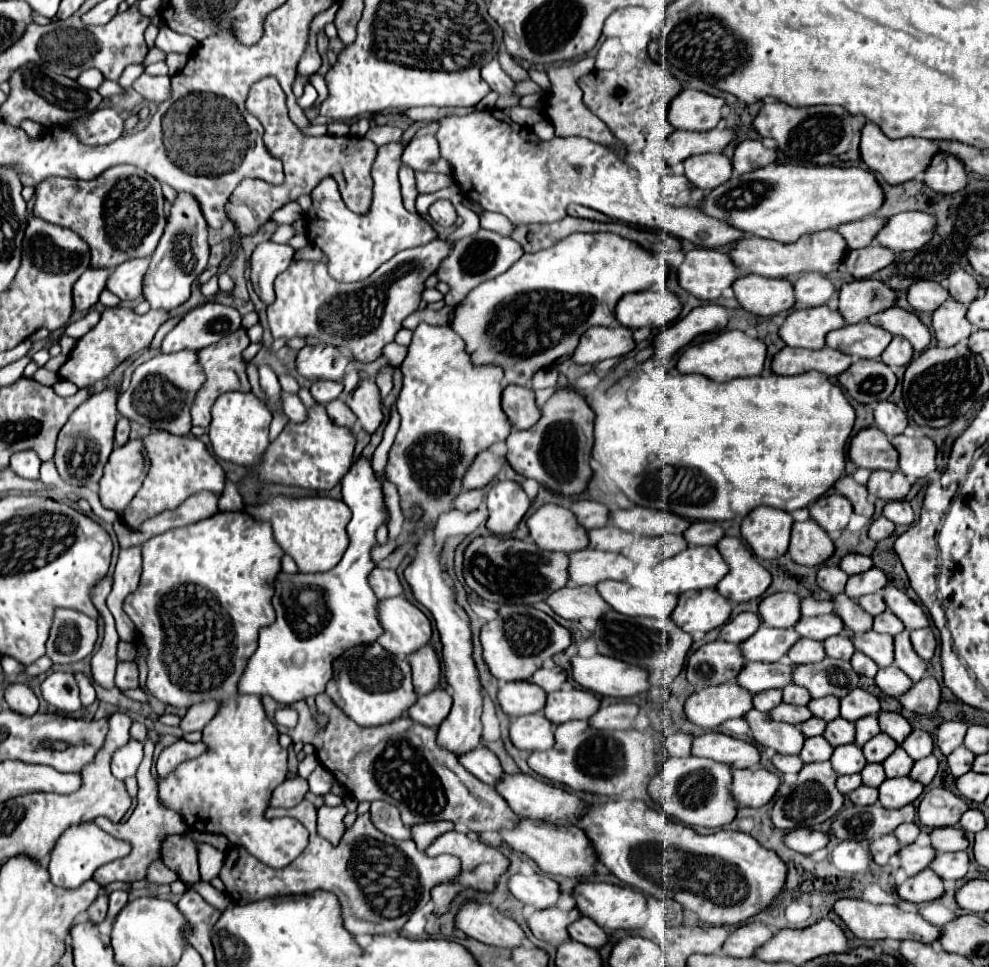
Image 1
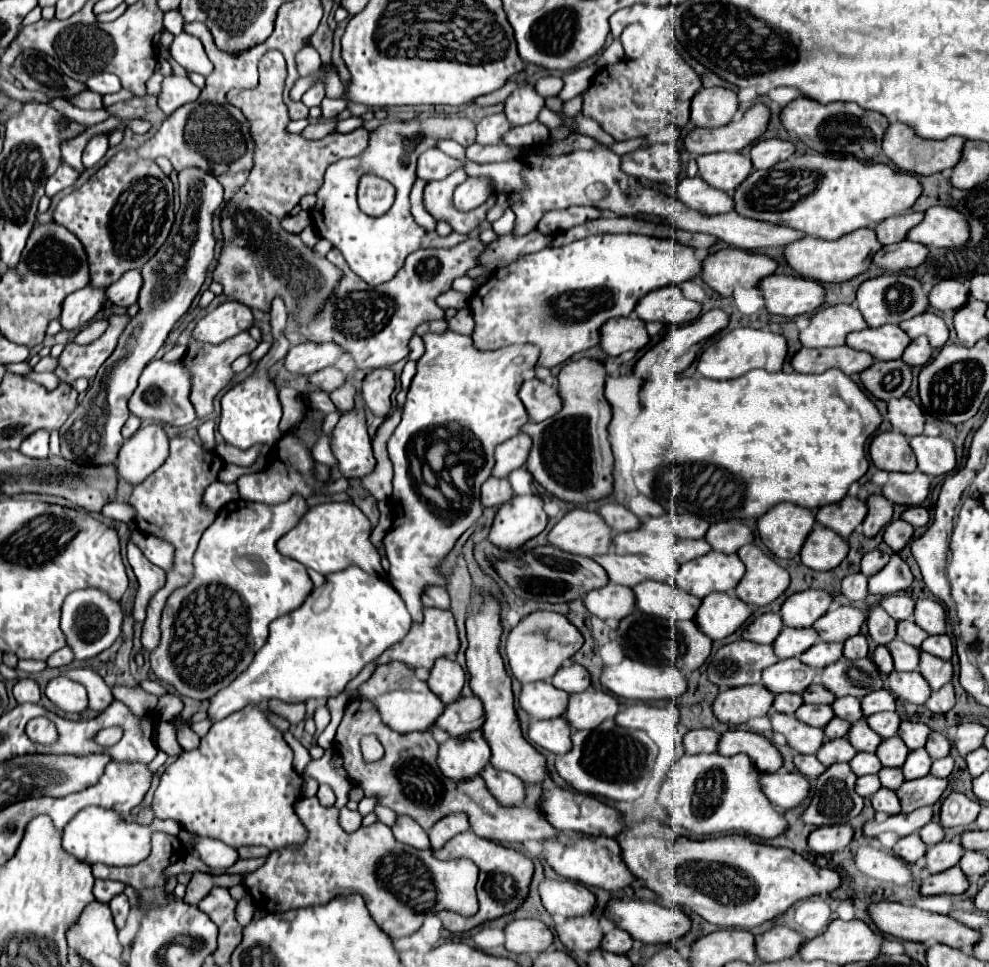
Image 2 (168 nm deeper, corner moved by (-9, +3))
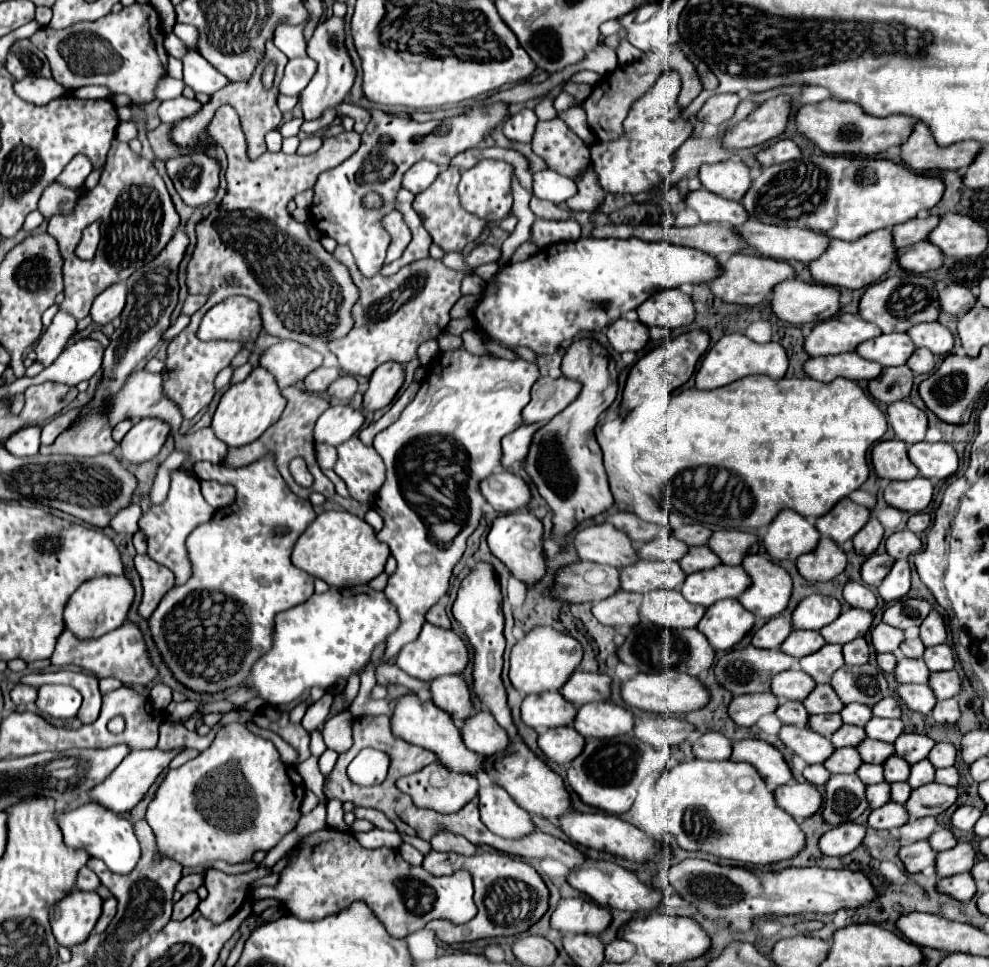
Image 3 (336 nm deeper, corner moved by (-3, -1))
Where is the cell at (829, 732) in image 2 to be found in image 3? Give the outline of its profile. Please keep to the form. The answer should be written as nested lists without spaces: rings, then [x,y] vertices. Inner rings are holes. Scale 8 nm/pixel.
[[[843,724],[833,736],[831,736],[831,742],[837,746],[837,748],[843,748],[843,746],[859,746],[859,742],[863,742],[867,738],[865,730],[861,726],[849,726],[849,724]]]

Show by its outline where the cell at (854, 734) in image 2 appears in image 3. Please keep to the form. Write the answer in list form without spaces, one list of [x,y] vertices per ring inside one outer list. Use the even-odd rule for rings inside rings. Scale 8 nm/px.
[[[871,738],[863,740],[863,742],[857,746],[857,750],[859,750],[861,758],[863,758],[865,762],[869,762],[869,764],[885,764],[885,760],[895,754],[893,744],[877,742],[877,740],[871,740]]]

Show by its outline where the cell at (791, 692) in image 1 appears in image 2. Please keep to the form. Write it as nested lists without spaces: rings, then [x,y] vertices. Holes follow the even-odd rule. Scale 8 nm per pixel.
[[[819,682],[811,684],[807,690],[801,692],[803,702],[805,704],[831,704],[835,700],[835,694],[831,694],[825,686],[821,686]]]

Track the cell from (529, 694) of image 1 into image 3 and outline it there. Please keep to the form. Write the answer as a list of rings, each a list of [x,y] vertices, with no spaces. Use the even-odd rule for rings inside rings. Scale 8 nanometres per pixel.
[[[561,692],[529,694],[521,706],[523,722],[531,728],[569,726],[577,716],[575,704],[567,702]]]

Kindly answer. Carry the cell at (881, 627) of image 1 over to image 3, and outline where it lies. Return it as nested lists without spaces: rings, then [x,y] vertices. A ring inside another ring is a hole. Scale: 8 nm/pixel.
[[[915,638],[915,640],[905,640],[903,644],[901,644],[901,654],[905,656],[905,658],[921,658],[923,656],[923,650],[925,650],[925,646],[923,646],[923,642],[919,640],[919,638]]]

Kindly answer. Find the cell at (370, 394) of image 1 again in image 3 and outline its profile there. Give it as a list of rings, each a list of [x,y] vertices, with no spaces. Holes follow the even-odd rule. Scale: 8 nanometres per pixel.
[[[399,362],[381,364],[369,378],[369,388],[363,396],[363,406],[371,412],[385,408],[397,396],[405,382],[405,366]]]

